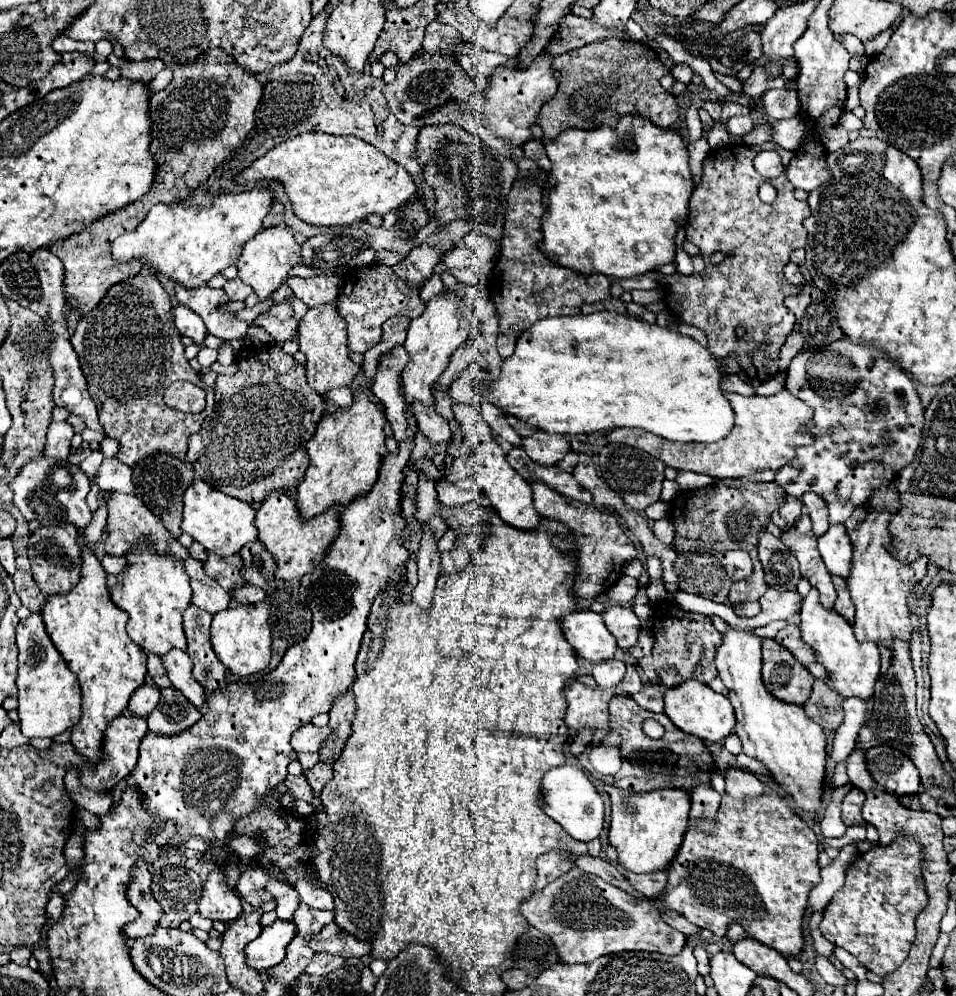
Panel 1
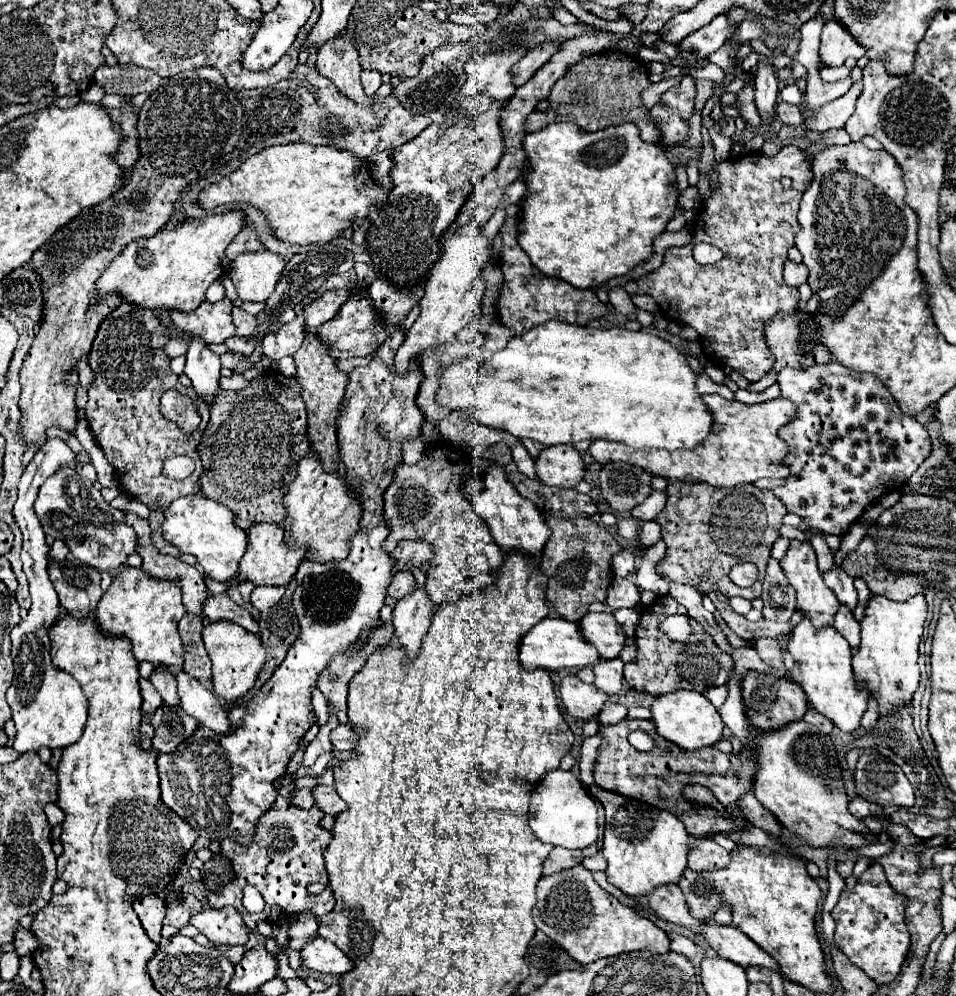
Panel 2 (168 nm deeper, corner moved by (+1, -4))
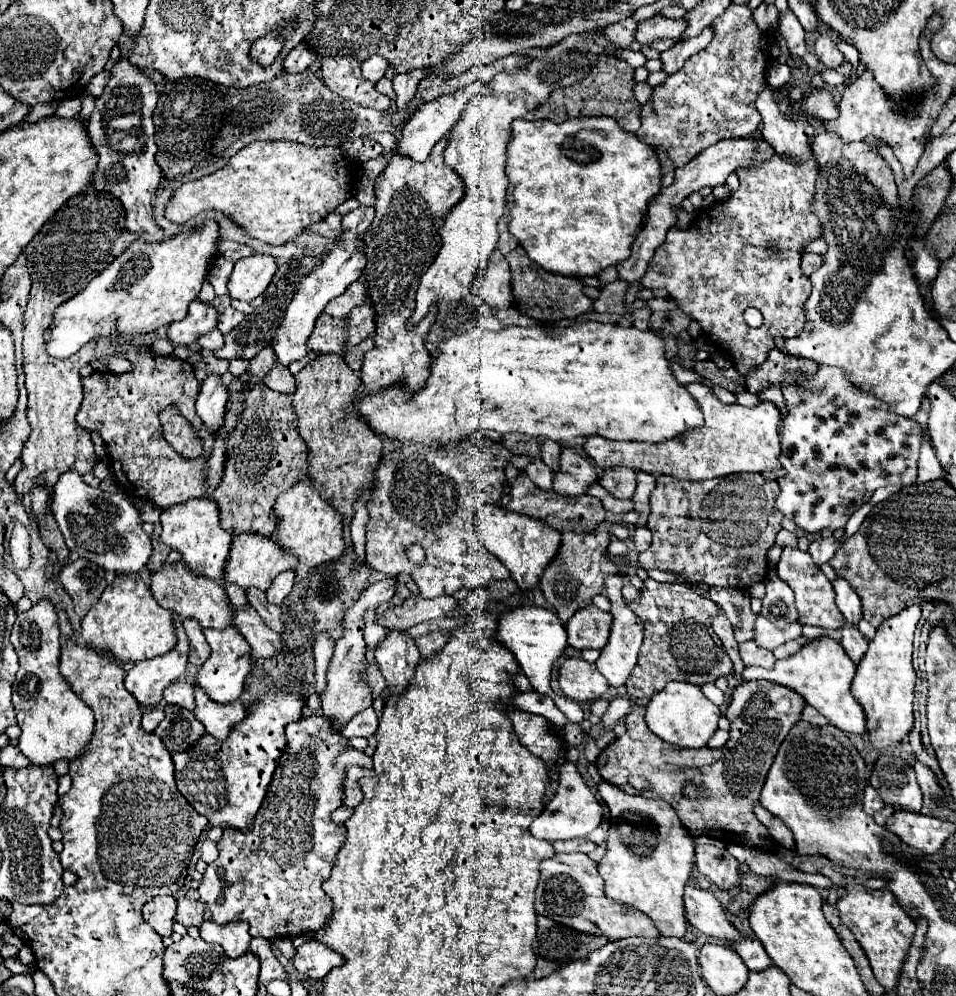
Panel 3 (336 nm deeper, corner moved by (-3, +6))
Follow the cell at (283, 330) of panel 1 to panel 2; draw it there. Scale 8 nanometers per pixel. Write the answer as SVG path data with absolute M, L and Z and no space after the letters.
M233 308L233 316L235 316L235 326L237 326L237 336L251 336L253 330L257 328L257 318L247 314L241 308Z

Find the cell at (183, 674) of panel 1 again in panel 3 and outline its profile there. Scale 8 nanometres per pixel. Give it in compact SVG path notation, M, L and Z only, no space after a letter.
M195 686L195 698L197 698L197 708L195 708L195 718L205 726L207 734L211 734L217 740L225 740L229 732L247 716L243 702L235 700L233 704L217 704Z

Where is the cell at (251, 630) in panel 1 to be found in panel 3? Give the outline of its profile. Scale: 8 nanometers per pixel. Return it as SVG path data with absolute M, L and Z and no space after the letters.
M207 628L207 630L203 630L203 634L205 634L209 646L211 646L211 656L199 668L199 672L195 674L195 684L201 686L213 702L229 704L229 702L233 702L241 696L245 676L251 672L251 664L253 664L253 658L249 654L251 648L241 638L237 628L231 628L231 630L211 630L211 628Z

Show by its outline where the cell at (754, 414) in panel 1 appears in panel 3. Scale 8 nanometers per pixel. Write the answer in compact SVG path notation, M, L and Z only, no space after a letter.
M699 382L687 384L685 388L699 402L699 408L705 418L703 426L685 430L681 436L671 438L667 442L659 442L659 444L611 442L607 438L591 436L585 440L583 450L603 470L625 466L625 468L633 468L635 472L649 472L653 476L671 474L675 478L691 480L691 482L721 478L721 476L739 474L739 472L765 474L765 472L773 472L781 468L777 460L781 454L781 444L779 444L781 414L773 404L761 402L755 408L745 408L739 404L729 406L719 402L713 390Z

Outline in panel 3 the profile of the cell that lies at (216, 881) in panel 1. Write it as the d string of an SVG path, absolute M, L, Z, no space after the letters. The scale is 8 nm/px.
M203 920L199 926L201 938L207 942L217 942L229 958L239 958L249 952L249 926L247 922L233 922L231 926L219 926L213 920Z

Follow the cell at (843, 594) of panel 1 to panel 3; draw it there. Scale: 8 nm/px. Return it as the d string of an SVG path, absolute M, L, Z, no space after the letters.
M843 624L841 634L843 634L843 638L841 638L843 650L857 664L865 656L865 652L867 652L867 640L859 632L859 628L857 626L851 626L851 624Z

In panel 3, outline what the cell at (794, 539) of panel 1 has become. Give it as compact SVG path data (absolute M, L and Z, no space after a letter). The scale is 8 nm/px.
M783 548L783 556L777 564L777 576L789 584L789 588L795 594L795 608L799 614L801 624L819 626L819 628L841 628L845 618L835 606L835 590L831 582L825 578L825 574L813 564L809 552L801 552L799 548Z

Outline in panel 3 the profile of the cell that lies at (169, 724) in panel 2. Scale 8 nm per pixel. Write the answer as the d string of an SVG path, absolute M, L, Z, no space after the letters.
M173 706L165 708L165 720L155 728L169 752L187 752L205 734L203 724L189 712Z

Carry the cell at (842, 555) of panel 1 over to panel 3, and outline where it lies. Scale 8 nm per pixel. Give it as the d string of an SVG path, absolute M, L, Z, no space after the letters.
M837 578L833 582L835 594L837 594L837 606L843 612L845 620L851 624L859 624L861 616L861 602L859 596L855 594L855 590L851 590L851 586L847 582L843 582L843 578Z

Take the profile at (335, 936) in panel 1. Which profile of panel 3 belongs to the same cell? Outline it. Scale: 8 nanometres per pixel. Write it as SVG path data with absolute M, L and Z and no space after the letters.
M309 940L303 946L299 946L297 954L293 956L295 970L309 980L321 980L331 968L341 964L343 960L339 958L339 954L331 952L331 948L315 940Z

